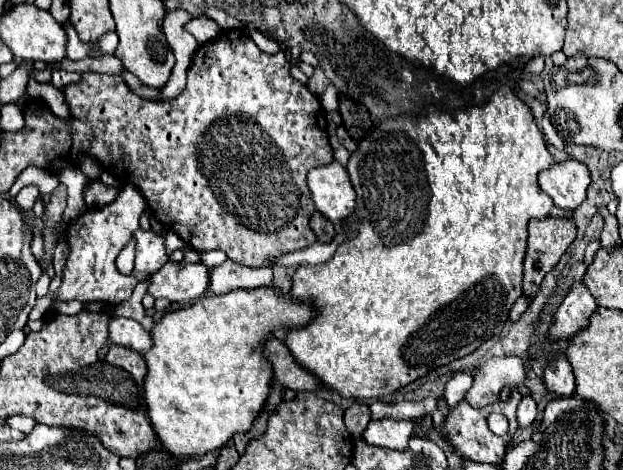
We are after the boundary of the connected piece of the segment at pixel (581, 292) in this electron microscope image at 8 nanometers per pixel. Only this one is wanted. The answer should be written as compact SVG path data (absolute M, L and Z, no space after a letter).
M583 278L573 284L561 306L557 308L557 320L553 320L553 328L549 328L549 340L553 336L561 336L561 340L569 338L573 332L587 326L589 316L595 312L597 302L591 292L585 288Z

